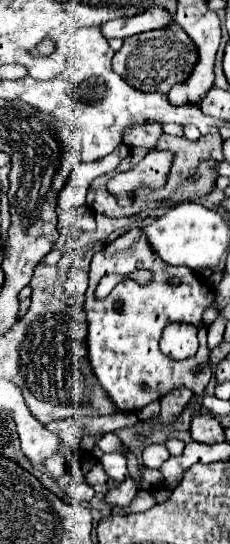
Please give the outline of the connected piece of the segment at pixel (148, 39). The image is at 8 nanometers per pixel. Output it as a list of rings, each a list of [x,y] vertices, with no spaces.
[[[181,28],[149,30],[137,36],[129,36],[125,38],[123,48],[113,56],[113,70],[121,74],[121,78],[131,86],[165,94],[169,88],[173,88],[173,84],[179,84],[185,80],[185,76],[189,76],[189,72],[193,72],[193,64],[197,64],[197,48]]]

